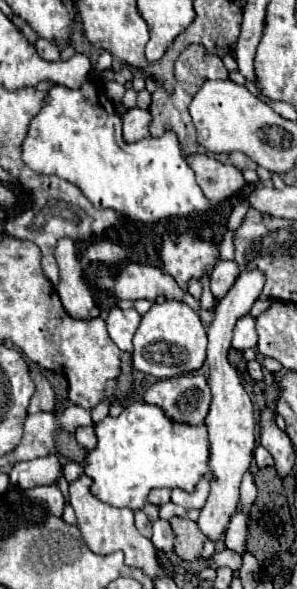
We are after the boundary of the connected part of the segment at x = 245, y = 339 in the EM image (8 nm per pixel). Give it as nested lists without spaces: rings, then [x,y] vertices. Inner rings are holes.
[[[244,316],[236,322],[234,326],[234,336],[232,336],[232,348],[234,350],[248,350],[248,348],[254,348],[258,342],[258,334],[256,334],[256,328],[254,328],[254,318],[252,316]]]

